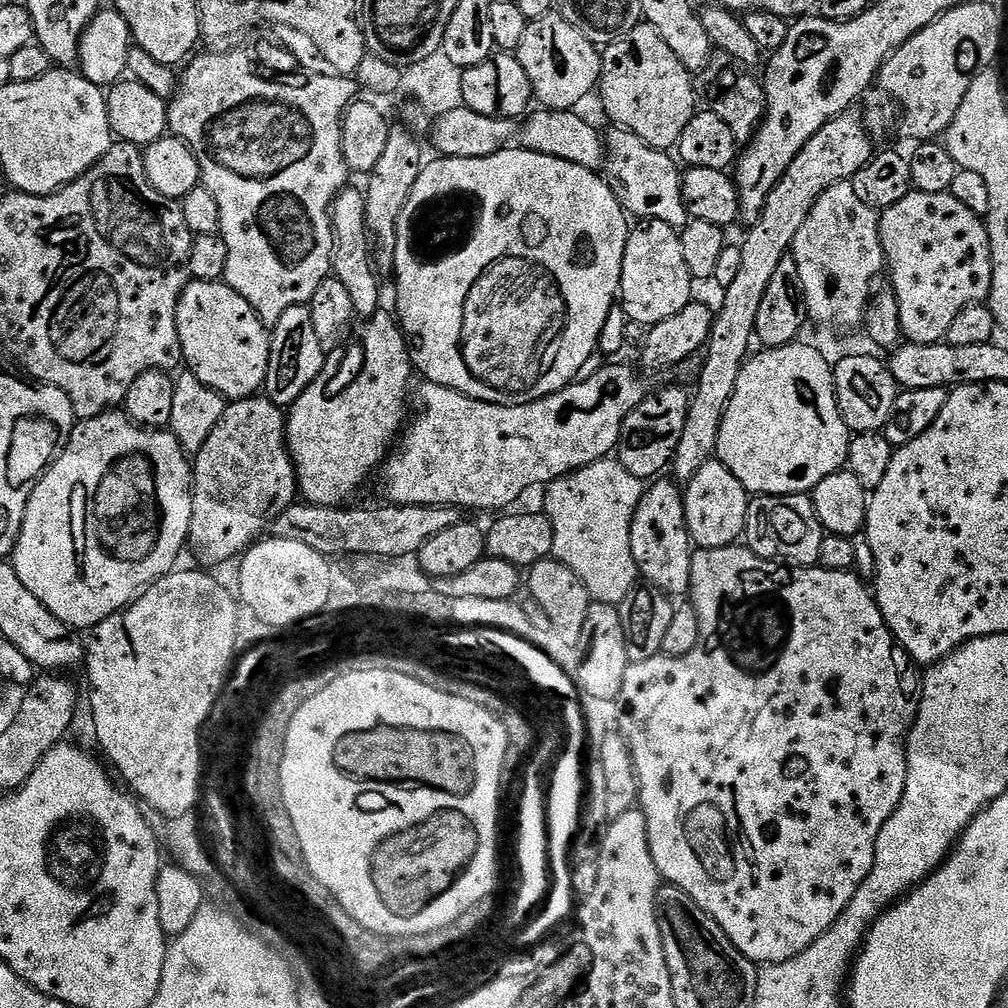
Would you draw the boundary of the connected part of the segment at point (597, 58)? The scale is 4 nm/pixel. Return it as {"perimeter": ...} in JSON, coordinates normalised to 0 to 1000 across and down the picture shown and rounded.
{"perimeter":[[[545,14],[533,20],[526,20],[522,26],[522,34],[518,34],[518,42],[512,48],[510,55],[516,61],[518,69],[522,69],[522,77],[526,77],[531,102],[541,108],[563,111],[575,105],[571,103],[577,102],[586,91],[588,94],[592,90],[595,81],[596,49],[586,44],[575,31],[565,26],[565,22],[559,20],[555,14]]]}

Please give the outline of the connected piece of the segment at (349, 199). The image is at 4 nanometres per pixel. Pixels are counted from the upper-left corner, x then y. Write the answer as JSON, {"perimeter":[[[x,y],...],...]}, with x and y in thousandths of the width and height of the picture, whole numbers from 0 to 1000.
{"perimeter":[[[350,185],[342,186],[333,194],[329,204],[329,224],[333,238],[333,250],[329,255],[330,275],[343,285],[350,311],[364,317],[377,308],[377,280],[369,263],[367,235],[362,220],[362,198],[360,189]]]}

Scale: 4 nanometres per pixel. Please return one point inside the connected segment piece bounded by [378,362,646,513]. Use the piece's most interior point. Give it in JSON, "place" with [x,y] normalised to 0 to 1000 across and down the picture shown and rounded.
{"place":[458,449]}

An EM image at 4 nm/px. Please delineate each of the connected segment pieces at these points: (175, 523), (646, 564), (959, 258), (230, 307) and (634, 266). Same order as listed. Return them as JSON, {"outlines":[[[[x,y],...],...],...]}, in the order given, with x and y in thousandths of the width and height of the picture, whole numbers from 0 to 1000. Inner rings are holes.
{"outlines":[[[[112,407],[103,409],[88,417],[80,417],[72,424],[67,440],[62,445],[60,451],[48,461],[48,467],[36,477],[34,486],[28,495],[24,517],[20,523],[20,533],[16,536],[16,545],[12,548],[10,559],[16,564],[18,573],[26,580],[26,585],[54,609],[67,623],[72,625],[90,625],[96,623],[101,616],[109,613],[114,607],[122,607],[133,592],[142,587],[148,579],[166,571],[176,563],[175,555],[179,547],[187,540],[187,527],[190,513],[190,460],[188,449],[184,448],[182,441],[170,427],[152,427],[140,425],[131,420],[122,408]]],[[[652,475],[640,483],[625,522],[625,546],[632,568],[638,574],[640,571],[643,574],[640,576],[660,591],[672,593],[685,584],[688,541],[679,513],[679,489],[676,481],[666,475],[659,475]]],[[[906,188],[899,196],[895,196],[895,200],[876,207],[872,211],[871,217],[873,220],[873,239],[877,245],[879,270],[882,275],[885,273],[883,290],[891,300],[891,315],[897,328],[896,336],[907,341],[932,341],[939,334],[942,322],[946,320],[946,315],[950,315],[950,312],[954,312],[954,308],[958,308],[958,304],[977,301],[982,292],[984,287],[984,249],[982,248],[980,223],[973,215],[966,212],[966,208],[958,208],[958,204],[954,204],[954,200],[950,200],[950,196],[946,196],[943,189],[919,192]]],[[[190,278],[181,288],[179,299],[177,300],[177,312],[175,314],[177,315],[177,335],[179,336],[181,347],[183,348],[182,360],[185,362],[186,368],[191,369],[198,379],[206,383],[208,387],[214,388],[226,399],[231,397],[242,397],[245,393],[253,393],[259,388],[259,386],[261,386],[262,376],[266,370],[266,364],[268,363],[270,334],[268,332],[268,326],[256,315],[252,304],[248,304],[248,300],[244,300],[244,296],[240,296],[240,292],[236,292],[229,286],[229,284],[227,284],[227,282],[223,282],[216,278]]],[[[634,219],[623,231],[613,291],[614,301],[618,303],[624,318],[646,323],[661,315],[669,315],[673,308],[688,301],[687,285],[688,279],[685,268],[681,268],[674,229],[661,220]]]]}

